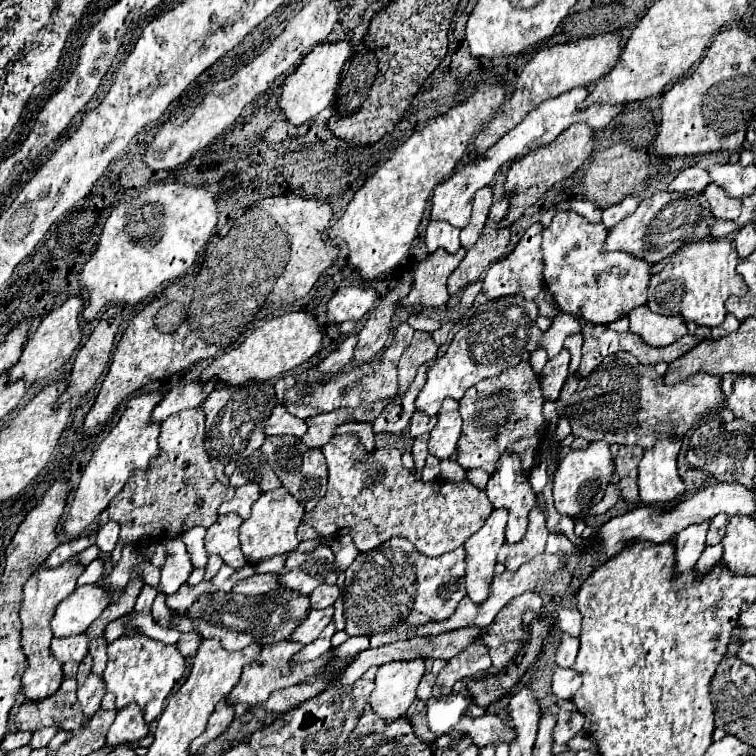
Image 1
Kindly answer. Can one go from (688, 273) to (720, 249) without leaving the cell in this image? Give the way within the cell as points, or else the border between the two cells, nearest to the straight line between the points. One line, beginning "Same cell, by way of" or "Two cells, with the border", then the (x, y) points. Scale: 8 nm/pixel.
Same cell, by way of (708, 266)

